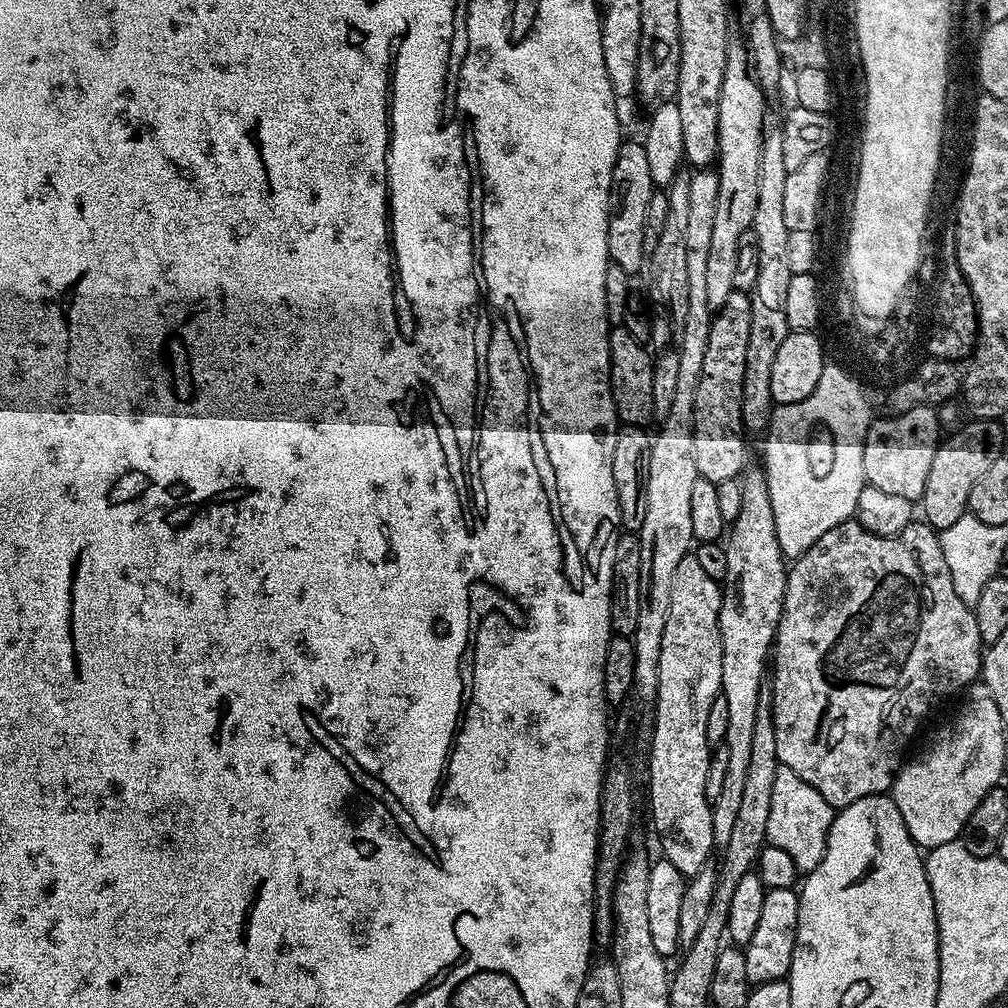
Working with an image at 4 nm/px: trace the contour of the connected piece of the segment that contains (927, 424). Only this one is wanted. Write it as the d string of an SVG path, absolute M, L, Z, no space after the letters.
M919 404L904 413L888 414L885 420L873 419L868 426L862 450L862 466L865 481L871 487L883 490L885 494L894 494L901 498L919 501L922 490L926 490L926 477L930 474L930 465L934 462L936 449L942 443L940 436L940 420L936 417L937 409L930 404Z

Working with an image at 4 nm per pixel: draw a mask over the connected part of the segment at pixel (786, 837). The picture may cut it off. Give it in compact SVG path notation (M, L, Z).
M783 766L774 774L774 787L770 798L770 818L766 821L767 843L786 850L790 858L794 858L797 873L812 872L822 862L826 854L826 838L832 825L834 809L810 786L810 782L802 782L794 770Z

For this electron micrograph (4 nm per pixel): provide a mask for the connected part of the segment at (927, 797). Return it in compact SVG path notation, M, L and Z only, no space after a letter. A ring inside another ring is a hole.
M983 682L971 685L964 698L964 705L937 734L928 753L917 760L909 759L890 789L910 838L924 850L961 839L970 814L974 814L974 806L1001 783L1000 775L1004 772L1006 730L1002 726L1002 714L998 714L998 702L994 702Z

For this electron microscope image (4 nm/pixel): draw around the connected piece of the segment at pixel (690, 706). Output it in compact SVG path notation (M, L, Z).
M694 554L686 555L674 570L674 586L670 590L670 614L666 614L666 630L662 633L662 655L658 658L658 690L654 707L656 721L650 724L650 747L646 753L646 804L652 807L652 824L660 839L663 859L671 862L683 876L691 878L710 863L714 853L714 826L710 788L708 792L708 751L706 722L714 698L721 695L722 634L720 606L722 588Z

